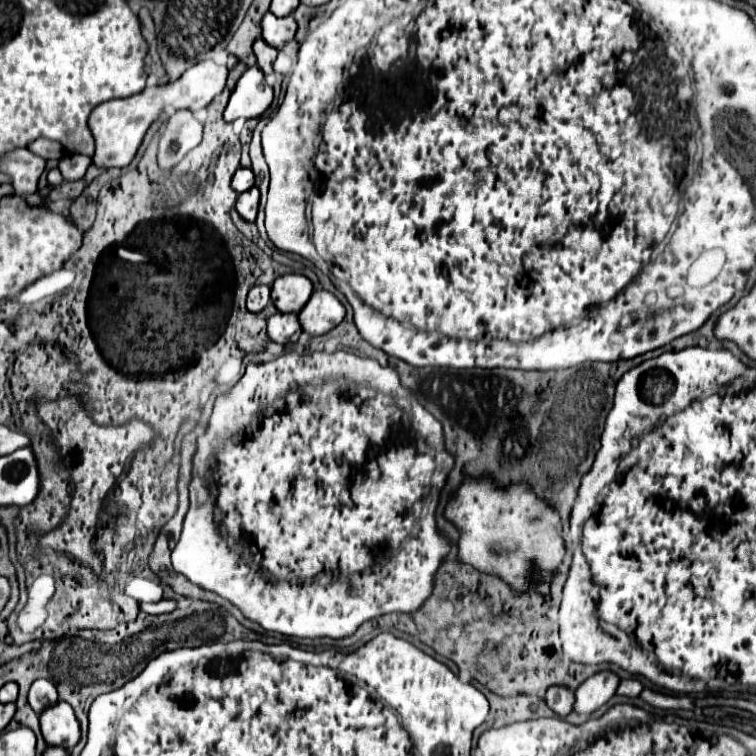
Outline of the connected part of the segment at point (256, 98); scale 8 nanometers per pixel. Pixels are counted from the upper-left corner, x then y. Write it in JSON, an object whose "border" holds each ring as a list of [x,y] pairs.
{"border":[[[251,66],[237,82],[223,120],[233,122],[237,118],[259,118],[273,102],[273,88],[265,84],[265,76],[257,66]]]}

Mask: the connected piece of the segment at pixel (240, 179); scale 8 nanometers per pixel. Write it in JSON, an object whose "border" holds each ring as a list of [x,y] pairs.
{"border":[[[239,168],[237,172],[235,172],[235,176],[233,176],[233,182],[231,182],[231,186],[233,186],[233,190],[235,192],[245,192],[245,190],[249,190],[251,186],[253,186],[253,182],[255,182],[255,178],[253,178],[253,172],[249,170],[249,168]]]}

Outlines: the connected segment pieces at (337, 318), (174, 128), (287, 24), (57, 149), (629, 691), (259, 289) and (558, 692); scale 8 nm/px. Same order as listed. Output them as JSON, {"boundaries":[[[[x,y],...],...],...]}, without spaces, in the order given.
{"boundaries":[[[[327,290],[311,294],[307,306],[299,312],[303,332],[309,336],[321,336],[333,330],[345,318],[345,306]]],[[[177,110],[165,124],[159,142],[159,166],[173,168],[191,148],[201,142],[203,122],[199,122],[189,110]]],[[[271,12],[265,14],[261,26],[263,26],[263,40],[273,48],[281,48],[287,42],[291,42],[297,32],[297,22],[293,16],[277,18]]],[[[35,140],[33,144],[29,144],[29,150],[45,160],[59,160],[63,154],[63,146],[55,140]]],[[[627,678],[627,680],[621,680],[621,684],[619,684],[619,688],[617,688],[617,694],[635,698],[635,696],[641,694],[641,690],[643,690],[643,684],[641,684],[639,680],[635,680],[635,678]]],[[[255,286],[249,290],[249,296],[247,296],[247,308],[251,312],[261,312],[267,302],[269,302],[269,294],[271,294],[271,288],[269,286]]],[[[551,686],[545,694],[545,700],[553,712],[557,712],[561,718],[565,718],[573,710],[575,692],[567,686]]]]}

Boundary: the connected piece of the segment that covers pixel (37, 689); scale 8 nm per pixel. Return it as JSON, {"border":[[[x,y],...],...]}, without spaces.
{"border":[[[35,680],[29,690],[29,706],[35,710],[35,714],[41,714],[47,706],[53,706],[59,700],[57,688],[49,680]]]}

